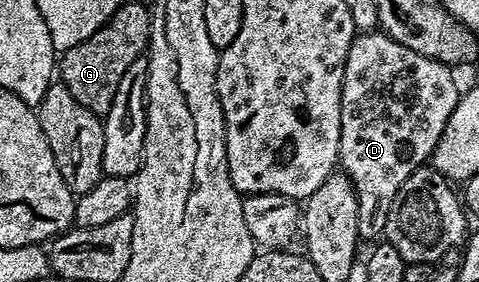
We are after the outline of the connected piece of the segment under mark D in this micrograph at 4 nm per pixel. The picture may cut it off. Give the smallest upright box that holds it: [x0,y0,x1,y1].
[338,30,462,241]

